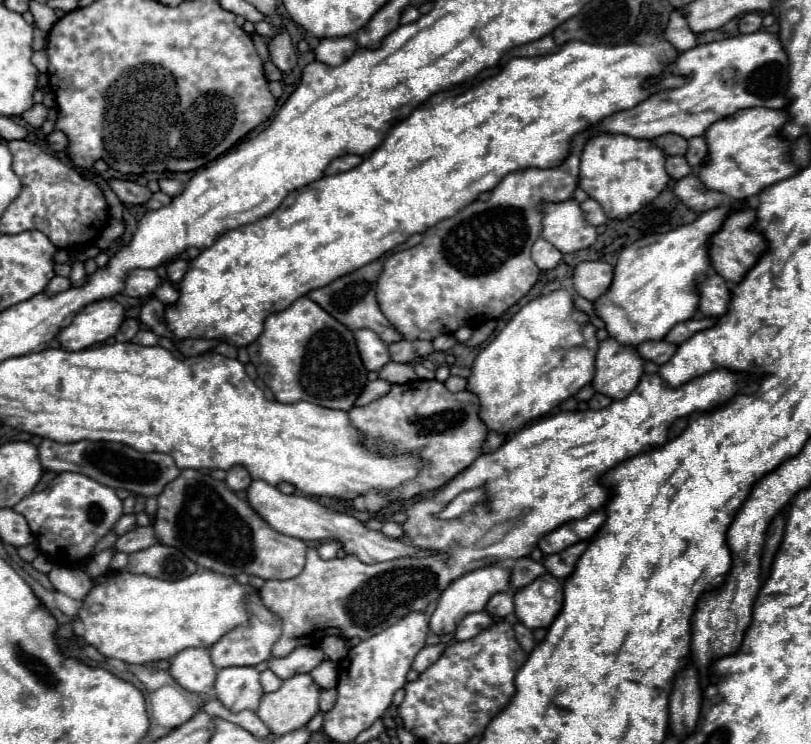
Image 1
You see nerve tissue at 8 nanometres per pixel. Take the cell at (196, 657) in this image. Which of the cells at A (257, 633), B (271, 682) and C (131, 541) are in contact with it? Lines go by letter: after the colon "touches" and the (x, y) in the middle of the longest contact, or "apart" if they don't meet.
A: touches (211, 659)
B: apart
C: apart

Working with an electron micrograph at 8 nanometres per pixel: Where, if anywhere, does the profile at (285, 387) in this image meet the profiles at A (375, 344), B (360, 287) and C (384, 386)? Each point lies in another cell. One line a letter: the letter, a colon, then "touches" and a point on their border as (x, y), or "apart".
A: touches (359, 352)
B: touches (329, 314)
C: touches (361, 394)

